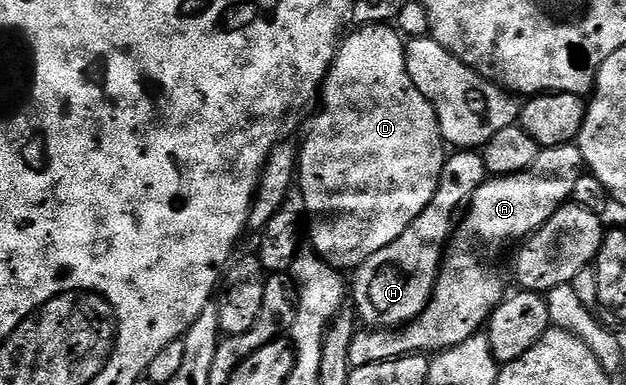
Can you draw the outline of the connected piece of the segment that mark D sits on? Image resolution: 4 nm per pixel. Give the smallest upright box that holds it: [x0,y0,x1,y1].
[297,25,449,269]

